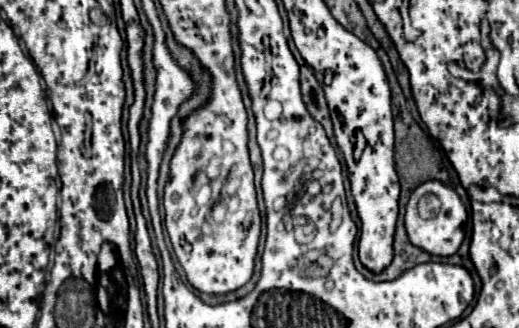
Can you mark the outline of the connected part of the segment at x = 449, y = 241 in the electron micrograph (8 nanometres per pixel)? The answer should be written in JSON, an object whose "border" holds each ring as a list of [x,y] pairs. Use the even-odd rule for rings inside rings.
{"border":[[[428,180],[428,182],[420,184],[412,192],[412,196],[410,196],[408,204],[406,204],[406,234],[408,234],[408,238],[410,238],[410,242],[414,246],[426,250],[428,254],[434,254],[434,256],[452,256],[460,248],[460,244],[464,240],[464,222],[466,222],[466,218],[468,218],[468,214],[466,214],[464,204],[460,202],[458,194],[450,186],[446,186],[446,184],[438,182],[438,180]],[[424,194],[436,194],[442,200],[440,212],[434,218],[430,218],[430,220],[422,220],[418,216],[418,200]]]}

